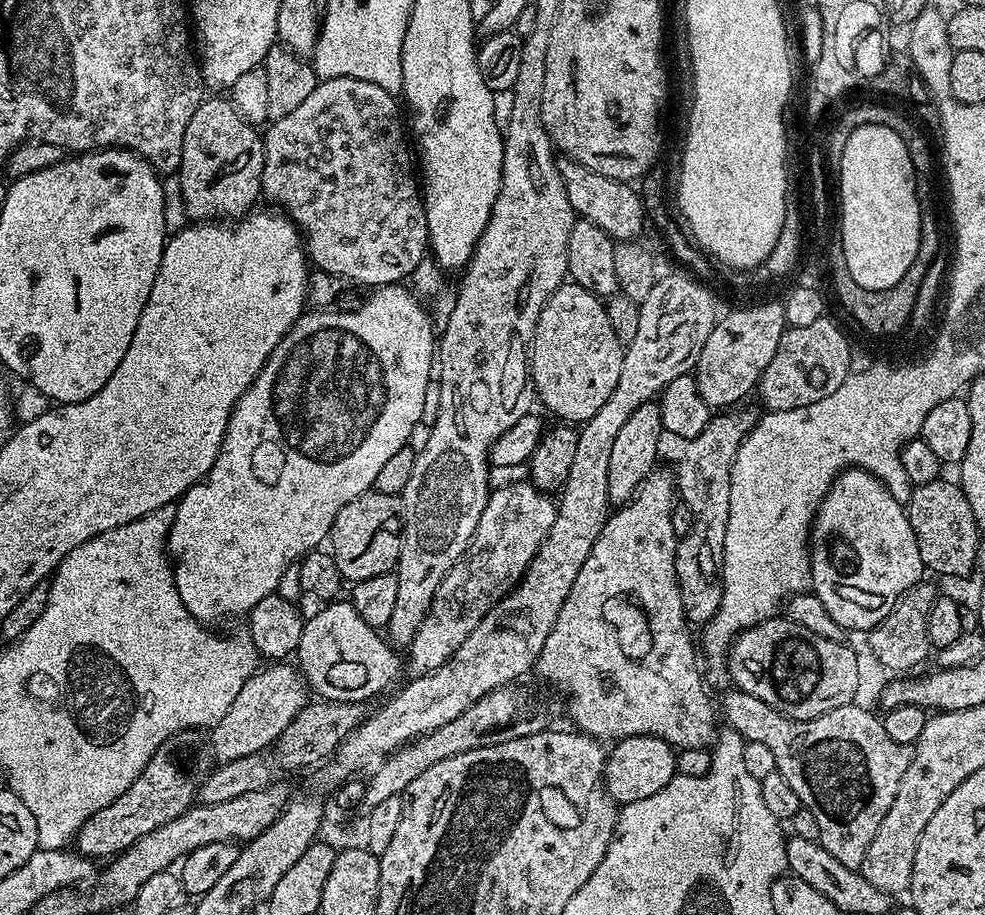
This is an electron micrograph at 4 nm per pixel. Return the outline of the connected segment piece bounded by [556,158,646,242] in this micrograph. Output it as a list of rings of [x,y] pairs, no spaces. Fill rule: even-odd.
[[[567,158],[557,159],[556,169],[566,186],[566,198],[570,198],[573,213],[594,222],[594,226],[606,230],[606,234],[617,242],[636,240],[639,237],[639,232],[646,225],[646,215],[639,191],[631,183],[606,178],[582,166],[577,160]]]

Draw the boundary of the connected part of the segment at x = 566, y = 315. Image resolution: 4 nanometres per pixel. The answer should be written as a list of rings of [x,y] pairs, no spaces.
[[[571,282],[552,291],[542,306],[530,351],[530,383],[535,395],[564,422],[583,422],[598,414],[622,374],[624,348],[606,318],[601,297]]]

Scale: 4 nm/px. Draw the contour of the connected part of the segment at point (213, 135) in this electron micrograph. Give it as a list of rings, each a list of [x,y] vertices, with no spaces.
[[[204,99],[198,110],[194,110],[190,126],[186,126],[186,138],[182,138],[182,162],[178,175],[189,221],[240,218],[253,211],[255,204],[252,203],[262,196],[263,165],[264,138],[257,125],[246,122],[231,99]]]

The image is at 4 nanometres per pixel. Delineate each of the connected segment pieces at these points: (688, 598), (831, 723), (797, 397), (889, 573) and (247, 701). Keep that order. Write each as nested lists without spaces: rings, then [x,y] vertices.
[[[724,410],[713,415],[705,429],[683,445],[684,453],[674,467],[676,491],[683,507],[692,516],[687,536],[679,537],[676,542],[676,580],[680,584],[684,613],[692,626],[707,624],[715,616],[722,600],[732,467],[742,442],[751,434],[758,419],[757,413],[736,411],[740,410]]]
[[[739,690],[731,691],[724,696],[724,708],[722,704],[723,719],[724,716],[728,719],[727,727],[734,729],[744,740],[764,743],[774,753],[776,771],[790,782],[801,805],[808,808],[818,822],[819,844],[834,854],[842,866],[859,870],[866,858],[866,850],[870,850],[870,842],[874,842],[874,834],[878,834],[878,826],[882,826],[886,810],[894,806],[902,774],[906,774],[906,766],[912,761],[912,748],[894,742],[894,738],[886,734],[883,719],[875,711],[867,712],[852,703],[838,706],[818,718],[791,720],[766,706],[762,698],[754,698]]]
[[[831,318],[813,322],[811,326],[785,327],[778,350],[774,350],[774,358],[770,358],[770,366],[766,366],[760,379],[758,396],[760,392],[763,407],[769,412],[798,410],[798,406],[810,406],[822,402],[822,398],[830,398],[846,382],[853,368],[852,348],[843,330]]]
[[[849,468],[836,477],[812,520],[810,588],[821,600],[830,618],[849,633],[864,634],[878,626],[878,622],[894,610],[898,601],[921,583],[923,576],[920,575],[925,575],[924,559],[916,541],[916,528],[908,521],[904,507],[873,472],[867,472],[865,468]]]
[[[272,662],[261,667],[238,690],[238,698],[230,702],[230,710],[210,730],[212,752],[220,764],[234,762],[238,758],[263,753],[263,748],[271,749],[276,739],[294,722],[305,704],[309,703],[310,692],[304,683],[303,675],[288,662]]]

